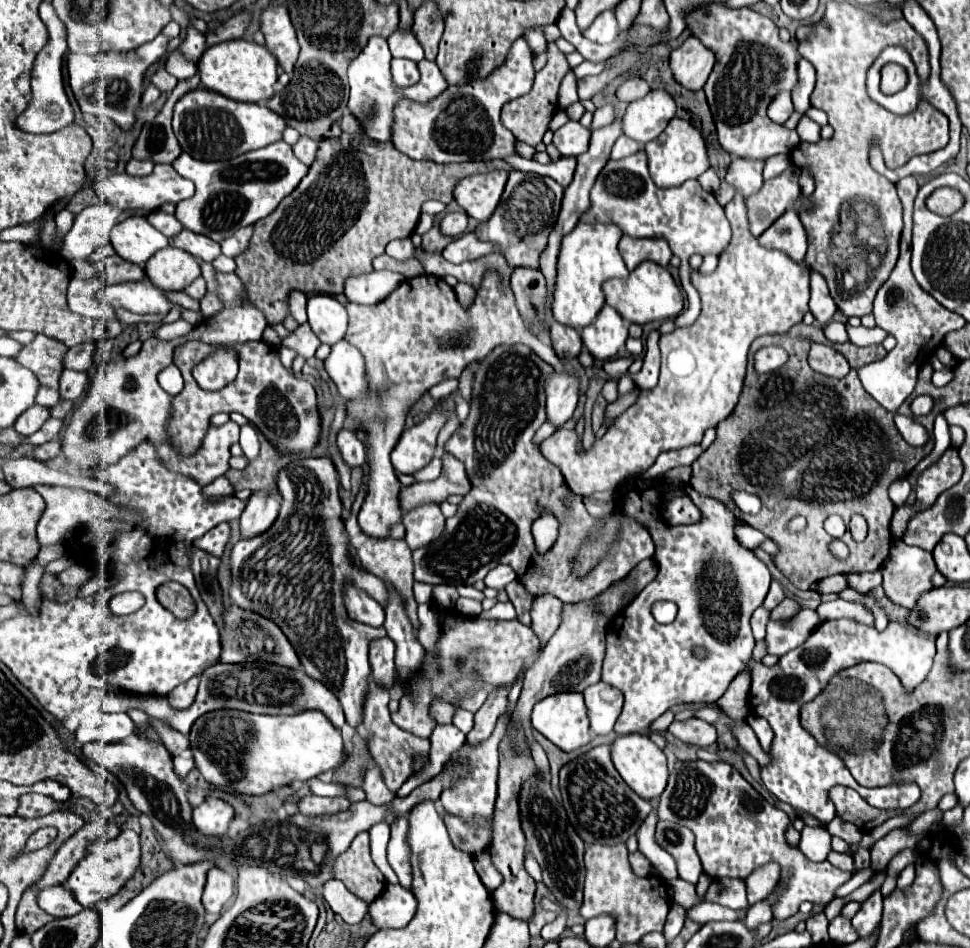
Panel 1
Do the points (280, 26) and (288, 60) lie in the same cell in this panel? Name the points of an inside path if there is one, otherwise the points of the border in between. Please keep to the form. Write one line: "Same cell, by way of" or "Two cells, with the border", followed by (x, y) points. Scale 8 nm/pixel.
Same cell, by way of (286, 40)

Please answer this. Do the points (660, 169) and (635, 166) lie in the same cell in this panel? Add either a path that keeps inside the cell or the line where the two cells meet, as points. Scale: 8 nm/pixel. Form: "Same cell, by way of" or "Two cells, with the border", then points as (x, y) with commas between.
Two cells, with the border (643, 148), (647, 156), (646, 166), (648, 166), (651, 179), (653, 179), (657, 187), (668, 189), (678, 187), (688, 180), (697, 180)

